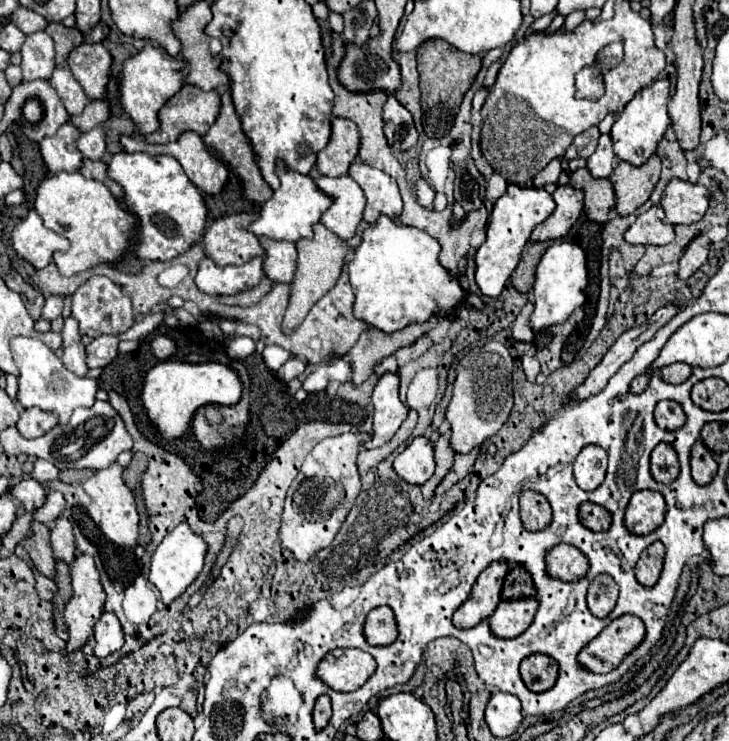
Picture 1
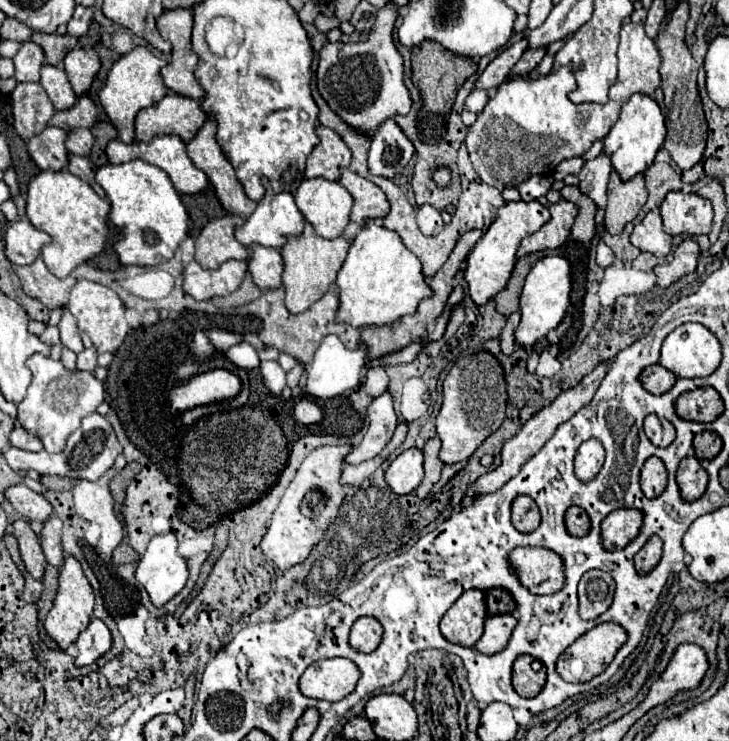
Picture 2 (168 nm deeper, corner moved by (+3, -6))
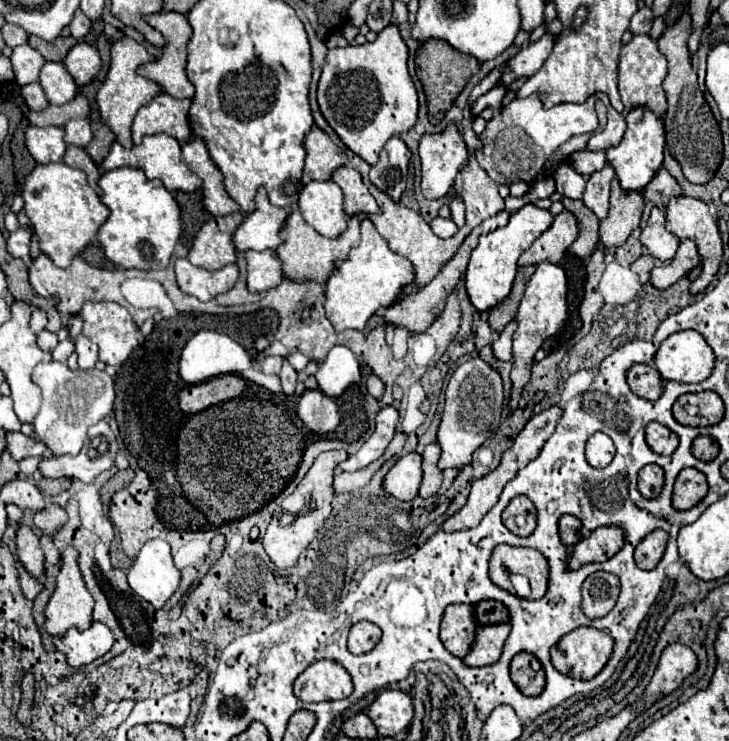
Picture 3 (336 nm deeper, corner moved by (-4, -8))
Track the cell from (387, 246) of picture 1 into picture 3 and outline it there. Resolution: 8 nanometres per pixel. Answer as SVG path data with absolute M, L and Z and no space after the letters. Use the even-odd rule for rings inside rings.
M368 218L362 220L360 228L362 228L360 244L350 250L350 256L340 262L338 270L334 270L324 284L324 296L326 296L324 310L326 318L330 320L336 332L348 328L364 330L368 318L376 314L380 308L392 306L400 296L400 292L414 280L412 264L404 256L394 254L388 248L388 242L376 232L374 224Z

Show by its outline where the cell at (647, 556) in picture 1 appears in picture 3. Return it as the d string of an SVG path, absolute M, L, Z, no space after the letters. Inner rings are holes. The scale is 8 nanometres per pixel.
M664 530L650 532L634 550L636 566L642 570L654 570L666 550L666 540L668 540L668 534Z

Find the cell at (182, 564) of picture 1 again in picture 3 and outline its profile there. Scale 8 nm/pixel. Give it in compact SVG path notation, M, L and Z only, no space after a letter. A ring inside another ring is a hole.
M148 540L138 550L126 576L132 592L148 600L154 608L162 608L180 584L180 572L172 562L170 544L164 540Z

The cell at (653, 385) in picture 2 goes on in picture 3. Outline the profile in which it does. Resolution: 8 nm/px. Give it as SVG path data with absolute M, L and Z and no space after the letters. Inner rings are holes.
M636 364L628 370L628 386L636 396L644 400L658 400L662 394L660 374L646 364Z

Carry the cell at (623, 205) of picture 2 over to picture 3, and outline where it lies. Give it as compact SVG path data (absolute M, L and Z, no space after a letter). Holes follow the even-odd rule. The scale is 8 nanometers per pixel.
M612 180L610 212L600 222L600 242L604 248L618 248L626 242L634 228L640 224L644 208L644 196L640 192L624 192L618 180Z

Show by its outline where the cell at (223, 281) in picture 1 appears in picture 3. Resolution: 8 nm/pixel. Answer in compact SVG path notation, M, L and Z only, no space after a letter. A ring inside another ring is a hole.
M178 258L174 266L176 266L176 280L178 280L180 290L202 302L212 300L214 296L222 292L228 292L238 280L236 264L228 264L220 270L208 272L204 268L190 264L186 258Z

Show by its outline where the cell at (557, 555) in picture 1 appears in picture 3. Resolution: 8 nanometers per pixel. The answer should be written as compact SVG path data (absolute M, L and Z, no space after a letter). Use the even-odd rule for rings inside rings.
M500 544L496 546L492 556L496 556L512 574L526 574L530 578L532 586L532 600L538 600L546 594L548 588L548 566L546 558L538 552L528 547L514 547Z

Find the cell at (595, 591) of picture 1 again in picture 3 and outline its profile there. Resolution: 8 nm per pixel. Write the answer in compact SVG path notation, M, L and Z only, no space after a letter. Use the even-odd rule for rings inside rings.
M594 572L582 584L582 608L588 618L606 616L620 594L618 576L610 572Z

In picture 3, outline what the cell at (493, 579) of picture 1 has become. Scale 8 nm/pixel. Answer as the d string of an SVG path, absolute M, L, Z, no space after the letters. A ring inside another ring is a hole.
M454 604L444 610L440 622L440 640L450 654L464 658L474 642L476 628L474 608L470 604Z

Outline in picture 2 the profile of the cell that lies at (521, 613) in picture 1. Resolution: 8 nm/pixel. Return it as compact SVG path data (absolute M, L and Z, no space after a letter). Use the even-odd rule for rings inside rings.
M495 614L485 620L485 632L479 642L473 646L483 654L497 654L509 644L509 636L517 626L517 618L513 614Z

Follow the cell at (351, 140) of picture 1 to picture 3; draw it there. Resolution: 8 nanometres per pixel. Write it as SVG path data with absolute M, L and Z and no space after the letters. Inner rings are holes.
M312 126L312 130L304 138L304 150L306 150L306 164L302 172L302 182L308 184L310 180L330 180L332 172L346 164L346 154L342 148L338 148L328 134L324 134L318 126Z

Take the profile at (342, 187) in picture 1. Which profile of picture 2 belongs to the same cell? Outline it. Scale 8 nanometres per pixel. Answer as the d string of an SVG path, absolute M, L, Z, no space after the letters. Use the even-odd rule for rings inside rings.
M311 178L297 188L295 204L319 236L339 238L349 224L353 196L341 182Z

